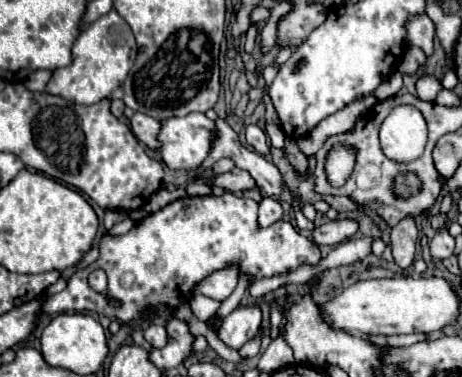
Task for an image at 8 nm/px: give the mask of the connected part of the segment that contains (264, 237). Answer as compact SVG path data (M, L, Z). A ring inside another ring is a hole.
M225 192L223 196L187 196L187 198L175 200L175 202L167 204L165 208L161 208L159 212L145 216L125 236L103 236L99 250L101 250L99 258L89 268L75 272L67 280L67 286L61 292L45 298L45 302L41 304L39 316L89 310L89 312L97 312L107 318L119 320L119 322L129 322L129 320L141 316L151 306L161 316L169 316L179 304L191 300L193 284L197 284L211 272L225 268L227 264L237 262L241 266L243 274L249 274L251 280L259 280L259 278L265 278L271 274L295 270L301 264L317 264L321 260L317 244L311 242L309 238L301 236L289 222L281 220L281 222L275 222L273 226L261 228L257 222L257 202L251 198L239 198L231 192ZM95 268L105 270L105 274L109 278L109 296L117 298L121 302L121 308L111 308L107 304L105 296L97 294L87 284L87 276Z

